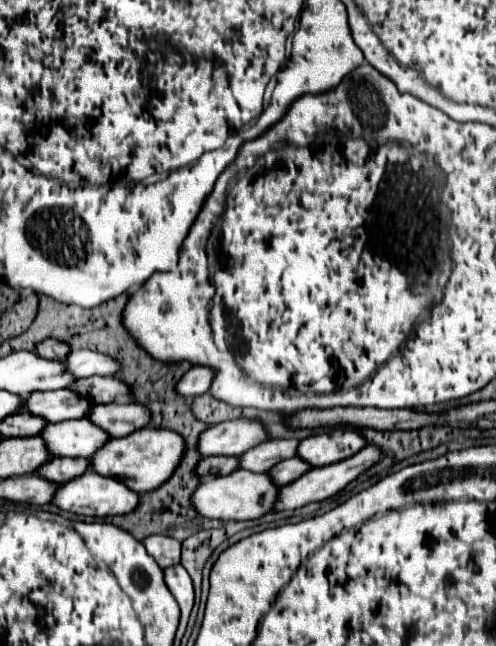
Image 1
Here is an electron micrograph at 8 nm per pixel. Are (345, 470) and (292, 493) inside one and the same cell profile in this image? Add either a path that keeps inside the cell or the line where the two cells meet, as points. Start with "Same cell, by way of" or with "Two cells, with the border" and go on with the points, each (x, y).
Same cell, by way of (318, 482)

